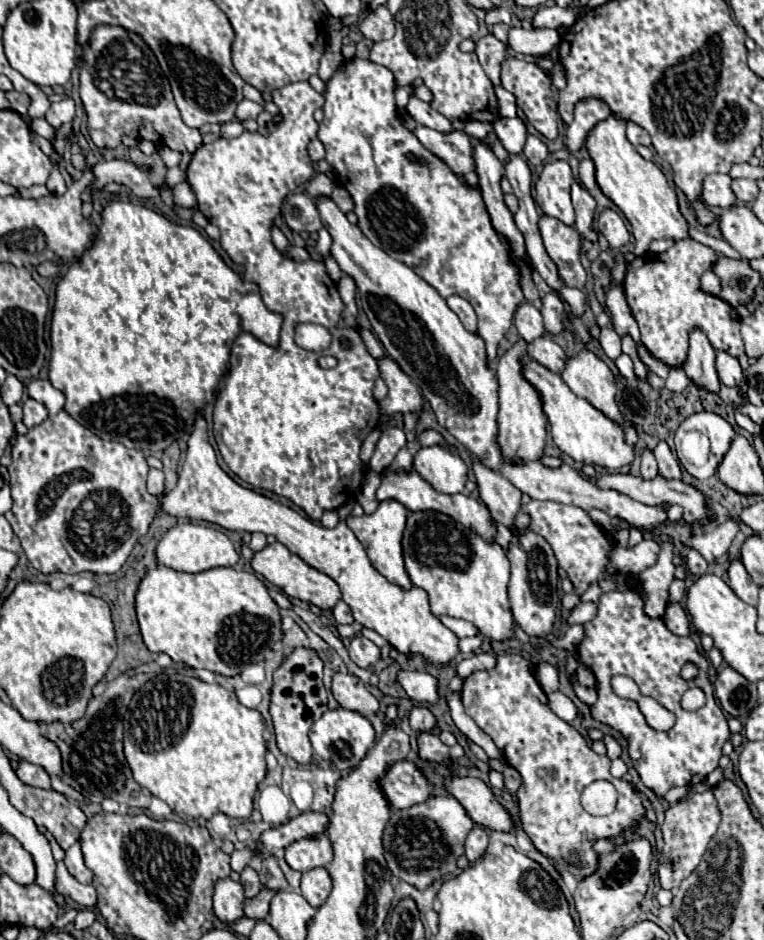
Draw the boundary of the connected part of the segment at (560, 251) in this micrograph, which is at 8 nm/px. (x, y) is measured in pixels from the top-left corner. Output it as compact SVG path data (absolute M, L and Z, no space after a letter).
M549 215L539 217L539 231L543 237L543 245L553 263L559 267L565 285L583 289L587 275L579 261L581 247L579 231L573 225L565 225Z

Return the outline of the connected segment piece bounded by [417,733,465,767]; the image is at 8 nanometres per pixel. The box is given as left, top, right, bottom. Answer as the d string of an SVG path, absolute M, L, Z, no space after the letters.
M421 733L417 737L417 745L419 745L419 757L423 761L435 761L435 763L441 763L445 767L449 765L449 761L465 755L461 745L449 747L449 745L441 743L439 737L433 733Z

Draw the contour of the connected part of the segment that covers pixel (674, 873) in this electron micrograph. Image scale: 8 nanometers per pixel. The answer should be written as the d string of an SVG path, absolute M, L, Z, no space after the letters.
M711 791L685 795L683 799L679 799L675 805L671 805L667 809L665 823L661 827L665 847L661 853L659 867L657 867L659 883L663 889L677 889L679 883L695 871L695 867L703 859L703 853L707 851L707 843L715 835L719 823L721 823L721 813L717 809L717 801Z

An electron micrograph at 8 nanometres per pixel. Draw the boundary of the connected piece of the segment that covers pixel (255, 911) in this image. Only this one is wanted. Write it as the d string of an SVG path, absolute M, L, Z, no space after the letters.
M263 887L259 891L259 895L255 895L253 899L245 901L245 917L253 917L253 919L265 919L269 915L269 901L275 895L275 891Z

